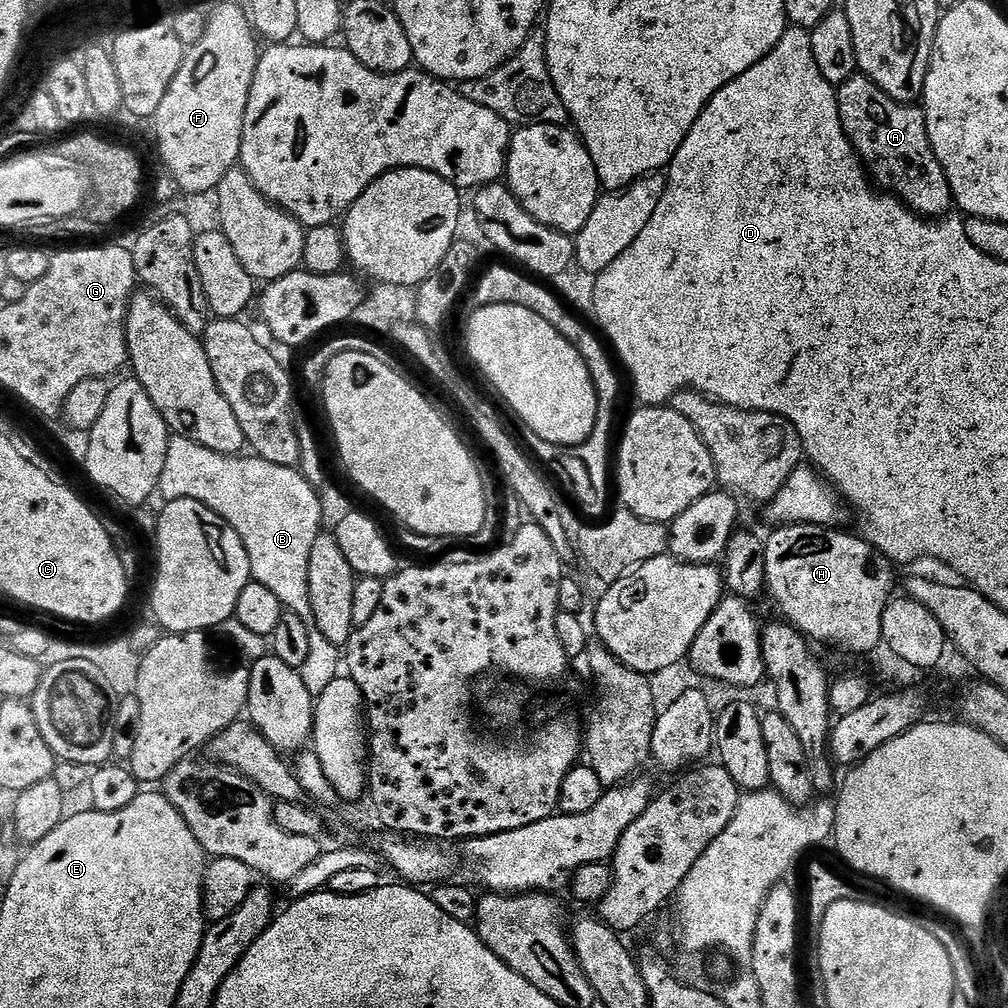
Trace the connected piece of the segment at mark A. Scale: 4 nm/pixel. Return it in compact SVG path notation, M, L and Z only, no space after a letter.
M863 74L852 75L844 84L839 85L836 97L844 133L855 148L860 163L864 165L869 177L881 189L899 196L900 201L921 218L943 218L949 215L954 208L950 182L934 154L932 143L928 140L923 107L916 104L899 104Z

